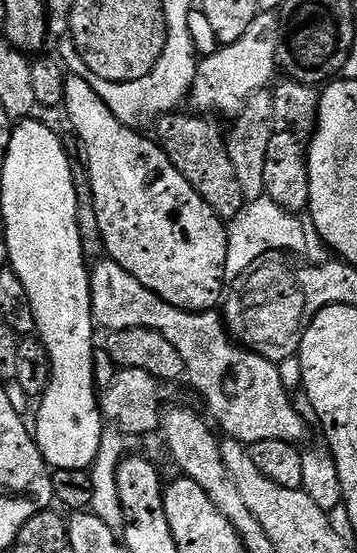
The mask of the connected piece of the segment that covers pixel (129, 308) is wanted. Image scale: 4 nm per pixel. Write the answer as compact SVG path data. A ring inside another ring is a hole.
M100 260L91 267L90 277L92 280L92 316L97 327L103 328L105 331L111 332L114 330L125 330L126 328L146 328L147 330L156 330L162 336L166 336L166 340L170 340L170 344L174 344L174 348L178 348L178 356L182 356L184 361L184 369L187 377L192 377L192 386L198 393L204 397L204 402L208 405L208 410L212 413L211 421L229 438L235 438L236 441L245 444L251 444L258 440L286 440L287 442L295 442L297 444L303 443L304 438L304 418L298 411L292 407L290 399L290 392L282 384L282 376L280 375L280 367L275 362L266 360L262 356L258 356L252 350L245 350L243 346L234 344L233 339L228 333L228 327L225 326L223 317L216 310L201 310L197 312L192 308L185 308L182 306L175 306L166 300L162 300L154 292L150 292L142 284L138 284L138 280L134 280L134 276L130 276L130 272L126 272L126 268L122 268L118 263L111 260Z

